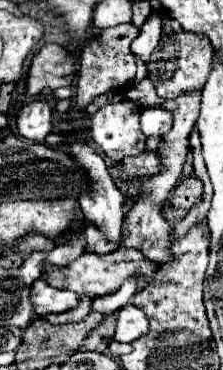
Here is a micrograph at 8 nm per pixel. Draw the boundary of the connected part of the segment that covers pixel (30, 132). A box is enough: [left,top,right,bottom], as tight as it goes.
[17,100,53,142]

